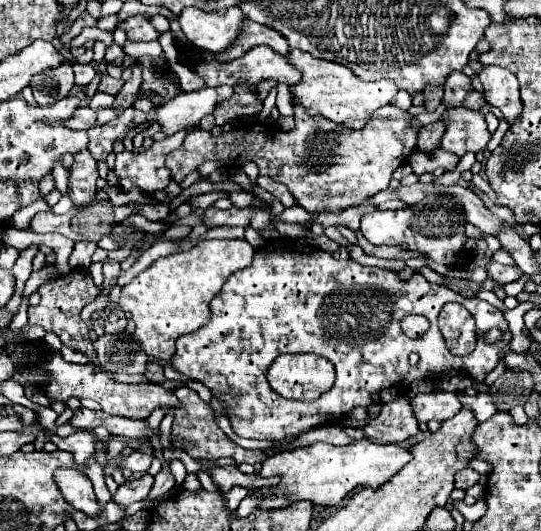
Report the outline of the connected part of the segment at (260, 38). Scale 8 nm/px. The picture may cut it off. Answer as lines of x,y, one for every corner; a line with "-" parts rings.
245,20
239,38
233,42
233,46
229,46
223,54
219,54
217,60
229,62
229,60
241,58
249,48
255,48
259,44
271,46
275,52
279,52
283,56
289,56
289,50
291,50
285,36
281,36
277,30
263,26
263,24
257,24
253,20

